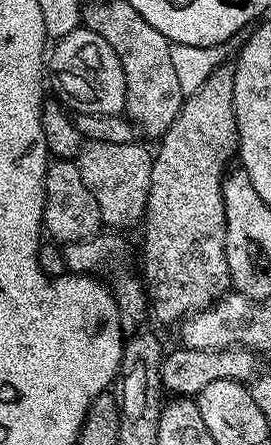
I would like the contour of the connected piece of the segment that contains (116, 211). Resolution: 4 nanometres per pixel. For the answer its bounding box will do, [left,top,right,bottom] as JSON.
[78,141,152,229]

